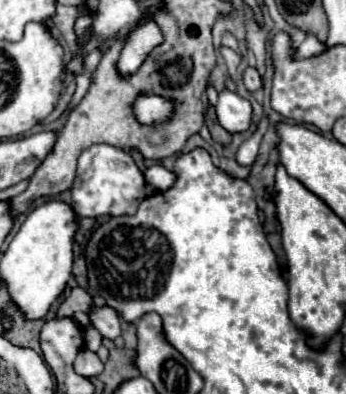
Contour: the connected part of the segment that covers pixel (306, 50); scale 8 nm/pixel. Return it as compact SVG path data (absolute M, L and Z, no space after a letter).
M310 34L300 46L298 46L298 52L296 52L296 58L310 58L310 56L316 56L320 52L326 50L326 44L320 42L314 34Z

